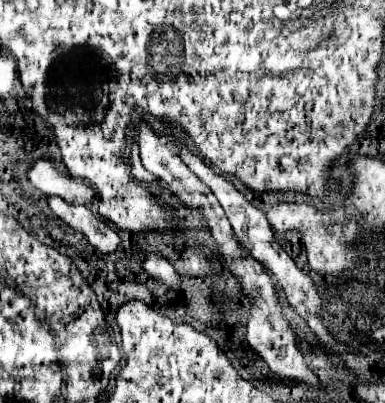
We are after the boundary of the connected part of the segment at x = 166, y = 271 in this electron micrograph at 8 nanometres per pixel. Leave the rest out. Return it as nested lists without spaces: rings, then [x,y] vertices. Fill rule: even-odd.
[[[150,254],[150,260],[144,262],[144,268],[150,276],[166,282],[174,292],[180,292],[178,274],[176,274],[174,266],[168,262],[168,258],[164,258],[162,254]]]

